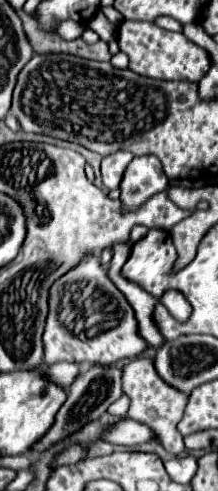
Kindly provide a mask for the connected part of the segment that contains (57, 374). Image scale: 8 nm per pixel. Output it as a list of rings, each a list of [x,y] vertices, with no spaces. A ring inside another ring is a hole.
[[[54,363],[54,365],[46,367],[44,371],[46,371],[46,377],[50,377],[54,383],[68,389],[70,383],[74,381],[74,377],[78,375],[78,365],[76,363]]]

